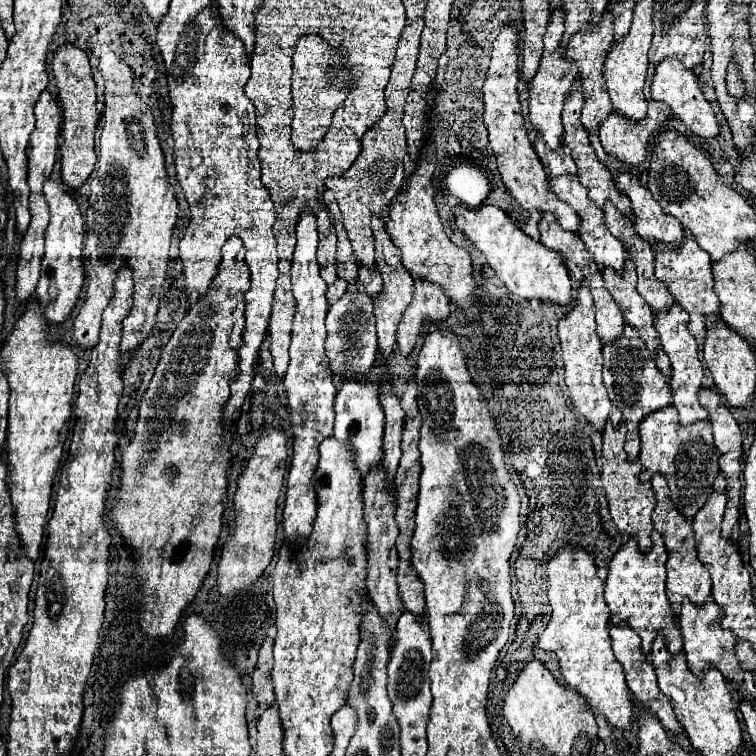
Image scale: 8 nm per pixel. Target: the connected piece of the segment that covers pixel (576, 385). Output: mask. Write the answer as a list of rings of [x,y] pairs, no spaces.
[[[586,282],[580,284],[578,300],[570,314],[566,314],[558,322],[558,338],[562,344],[562,358],[564,358],[564,370],[566,370],[566,386],[570,390],[570,398],[578,414],[586,418],[586,422],[596,430],[602,432],[606,420],[610,418],[612,404],[608,400],[606,388],[602,384],[602,344],[596,334],[596,322],[594,322],[594,304],[590,296],[590,288]]]

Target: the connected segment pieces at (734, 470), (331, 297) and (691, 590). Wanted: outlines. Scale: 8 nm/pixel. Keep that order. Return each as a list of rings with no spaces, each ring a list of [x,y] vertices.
[[[702,388],[700,390],[700,404],[708,410],[710,414],[710,422],[714,428],[714,444],[720,452],[720,470],[724,472],[724,478],[728,482],[726,486],[726,496],[728,496],[728,504],[726,504],[726,514],[722,520],[722,536],[724,538],[732,538],[732,530],[738,526],[738,518],[740,518],[740,494],[742,494],[742,432],[740,426],[736,424],[736,420],[732,418],[726,402],[712,390]]]
[[[338,278],[332,286],[328,286],[328,290],[326,290],[326,298],[328,298],[330,304],[334,304],[336,300],[340,300],[340,298],[344,296],[344,292],[346,292],[346,282]]]
[[[654,474],[652,478],[652,488],[656,492],[656,508],[652,512],[652,522],[654,528],[662,534],[666,550],[668,550],[668,562],[666,562],[666,570],[668,570],[668,578],[666,578],[666,594],[672,606],[674,616],[680,614],[682,608],[682,600],[688,598],[692,604],[696,606],[704,606],[704,602],[710,598],[710,588],[712,588],[712,580],[710,580],[710,572],[704,568],[704,564],[696,558],[696,544],[694,544],[694,530],[692,524],[676,510],[676,506],[670,500],[670,490],[666,486],[666,480],[662,478],[662,474]]]

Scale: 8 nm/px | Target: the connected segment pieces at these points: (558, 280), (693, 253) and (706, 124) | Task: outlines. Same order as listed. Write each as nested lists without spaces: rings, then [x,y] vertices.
[[[482,204],[478,210],[456,206],[454,216],[462,234],[486,256],[490,268],[512,294],[526,300],[538,298],[540,302],[554,302],[560,306],[568,306],[572,302],[572,284],[562,256],[526,236],[500,208],[490,204]]]
[[[684,232],[684,246],[670,246],[670,244],[658,244],[656,246],[656,278],[670,290],[674,300],[690,314],[690,334],[696,340],[702,340],[706,334],[706,316],[720,314],[720,300],[714,292],[714,280],[712,280],[712,260],[706,250],[698,246],[694,238],[690,238],[688,232]]]
[[[666,58],[654,72],[654,82],[652,82],[652,98],[658,102],[666,102],[672,108],[672,114],[678,116],[696,136],[702,136],[706,140],[716,138],[720,132],[720,124],[716,120],[712,104],[704,98],[698,78],[692,70],[686,70],[680,60],[676,58]]]

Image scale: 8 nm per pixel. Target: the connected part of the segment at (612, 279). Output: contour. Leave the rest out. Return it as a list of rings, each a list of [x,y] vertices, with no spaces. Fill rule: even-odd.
[[[626,258],[626,266],[622,274],[616,274],[610,268],[604,268],[604,284],[606,290],[612,294],[614,302],[620,306],[626,324],[630,324],[638,336],[646,342],[652,358],[656,360],[658,370],[668,378],[672,378],[672,366],[668,360],[668,354],[662,350],[658,332],[654,330],[654,316],[648,306],[648,302],[638,294],[636,290],[636,272],[630,258]]]

